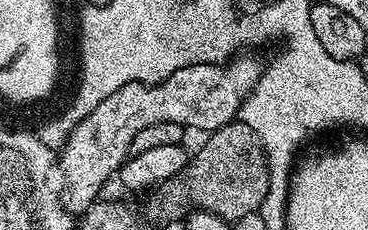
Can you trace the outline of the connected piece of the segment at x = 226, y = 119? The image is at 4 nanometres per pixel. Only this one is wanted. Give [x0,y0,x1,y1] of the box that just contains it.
[59,54,265,212]

